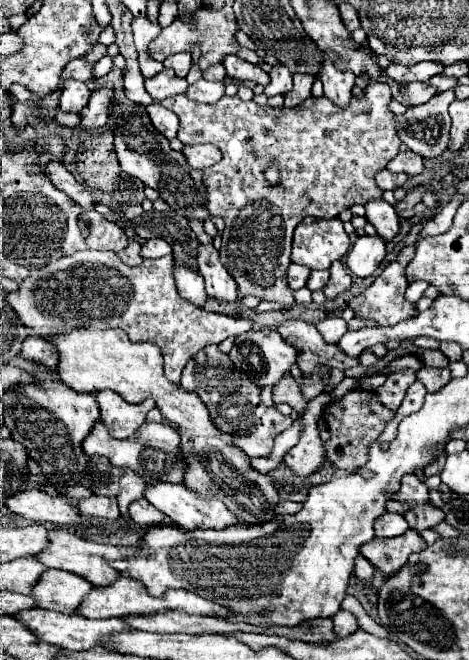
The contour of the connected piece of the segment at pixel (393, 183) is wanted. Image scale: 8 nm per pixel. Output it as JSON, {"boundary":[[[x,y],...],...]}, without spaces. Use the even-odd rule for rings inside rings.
{"boundary":[[[381,169],[377,175],[375,175],[375,183],[379,189],[387,191],[387,189],[397,189],[397,187],[403,187],[403,183],[407,181],[407,175],[397,175],[397,173],[391,173],[387,169]]]}

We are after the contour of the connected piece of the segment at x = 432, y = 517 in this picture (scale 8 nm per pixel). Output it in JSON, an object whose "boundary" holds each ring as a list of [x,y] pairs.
{"boundary":[[[427,503],[427,505],[415,505],[403,517],[407,519],[411,529],[423,531],[423,529],[433,529],[437,523],[441,523],[445,519],[445,513],[439,507]]]}

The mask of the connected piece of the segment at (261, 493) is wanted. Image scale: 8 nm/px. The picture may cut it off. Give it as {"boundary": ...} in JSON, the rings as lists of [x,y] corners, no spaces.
{"boundary":[[[81,329],[49,337],[49,341],[53,341],[61,357],[61,381],[75,391],[97,393],[101,389],[111,389],[127,403],[143,403],[149,397],[155,401],[163,417],[177,427],[181,435],[179,447],[185,461],[183,485],[189,491],[225,503],[237,519],[247,521],[249,525],[263,525],[275,517],[275,507],[281,503],[281,497],[273,477],[251,467],[251,459],[233,443],[233,435],[225,435],[211,421],[207,407],[195,391],[185,391],[183,387],[167,381],[163,373],[163,355],[153,343],[131,343],[121,329]]]}

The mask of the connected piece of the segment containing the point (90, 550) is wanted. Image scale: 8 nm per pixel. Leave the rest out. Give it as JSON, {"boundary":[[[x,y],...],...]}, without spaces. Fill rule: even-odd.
{"boundary":[[[51,529],[49,531],[49,545],[37,553],[35,557],[45,563],[45,567],[49,569],[61,569],[61,571],[69,571],[75,575],[81,575],[83,579],[87,579],[91,585],[109,585],[117,575],[121,575],[119,571],[115,571],[109,561],[113,559],[123,559],[129,557],[137,551],[137,547],[117,547],[117,545],[103,545],[103,543],[95,543],[89,539],[79,537],[77,533],[69,531],[69,529]]]}

